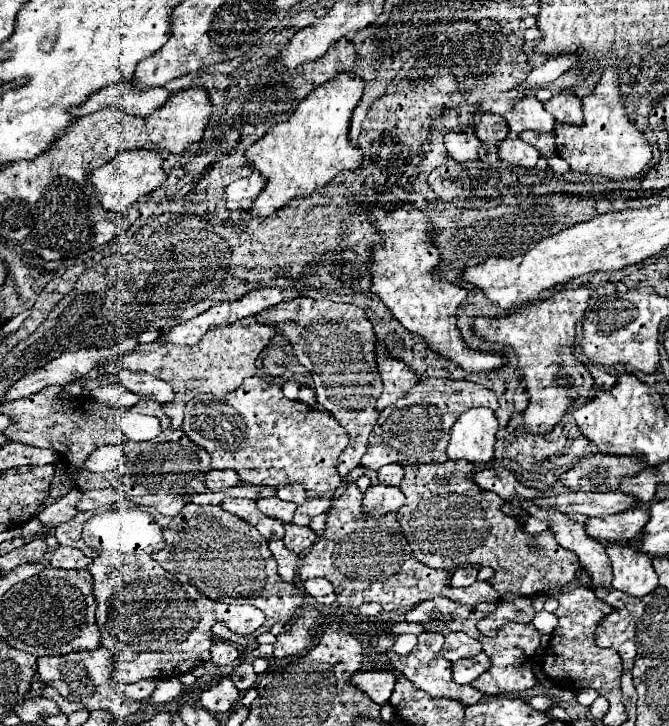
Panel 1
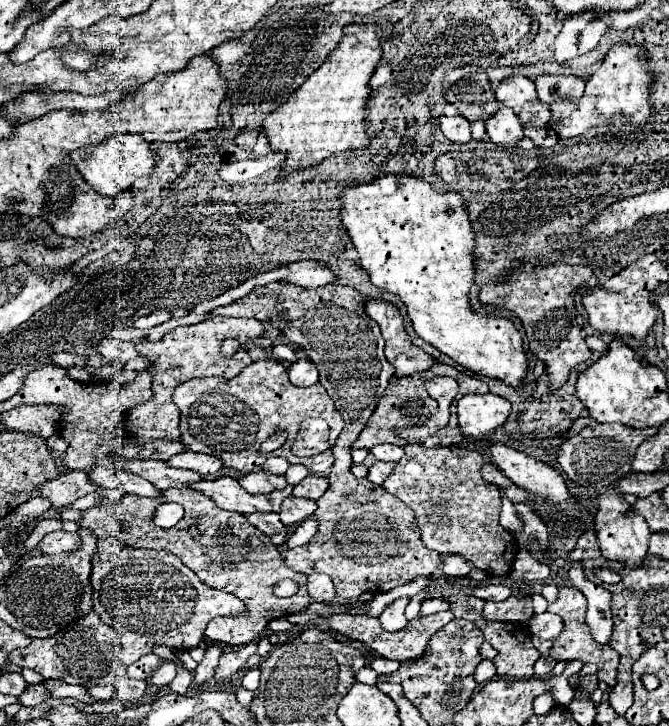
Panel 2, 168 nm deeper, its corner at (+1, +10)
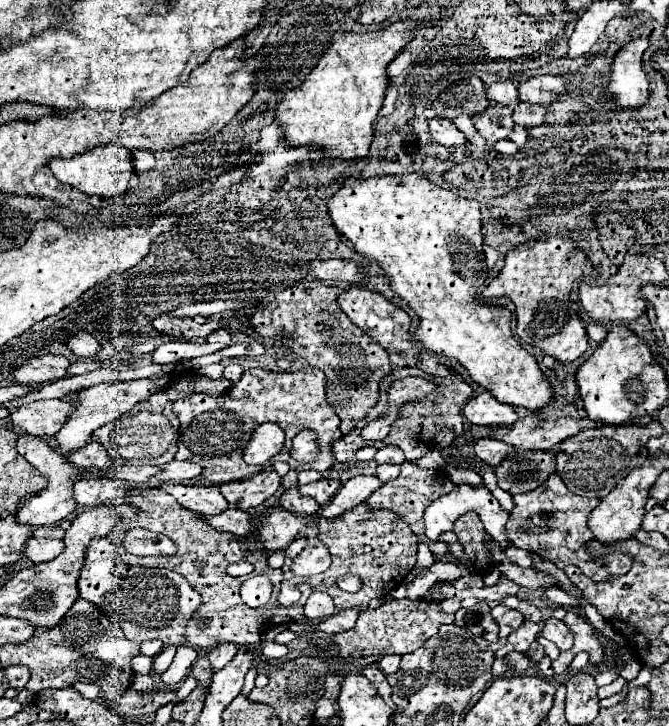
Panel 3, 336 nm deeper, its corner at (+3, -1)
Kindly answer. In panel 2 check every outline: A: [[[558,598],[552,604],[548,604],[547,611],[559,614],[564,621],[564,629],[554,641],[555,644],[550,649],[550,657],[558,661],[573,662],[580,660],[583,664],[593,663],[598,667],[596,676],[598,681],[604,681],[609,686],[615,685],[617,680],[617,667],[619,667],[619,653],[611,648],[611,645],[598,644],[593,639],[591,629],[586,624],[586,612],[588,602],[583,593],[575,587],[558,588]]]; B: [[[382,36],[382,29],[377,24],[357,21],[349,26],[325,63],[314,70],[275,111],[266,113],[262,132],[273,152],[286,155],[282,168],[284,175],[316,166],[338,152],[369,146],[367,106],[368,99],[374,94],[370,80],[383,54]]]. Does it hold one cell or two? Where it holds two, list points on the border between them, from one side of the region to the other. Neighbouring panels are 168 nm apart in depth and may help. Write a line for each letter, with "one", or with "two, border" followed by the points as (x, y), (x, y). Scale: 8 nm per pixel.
A: one
B: one

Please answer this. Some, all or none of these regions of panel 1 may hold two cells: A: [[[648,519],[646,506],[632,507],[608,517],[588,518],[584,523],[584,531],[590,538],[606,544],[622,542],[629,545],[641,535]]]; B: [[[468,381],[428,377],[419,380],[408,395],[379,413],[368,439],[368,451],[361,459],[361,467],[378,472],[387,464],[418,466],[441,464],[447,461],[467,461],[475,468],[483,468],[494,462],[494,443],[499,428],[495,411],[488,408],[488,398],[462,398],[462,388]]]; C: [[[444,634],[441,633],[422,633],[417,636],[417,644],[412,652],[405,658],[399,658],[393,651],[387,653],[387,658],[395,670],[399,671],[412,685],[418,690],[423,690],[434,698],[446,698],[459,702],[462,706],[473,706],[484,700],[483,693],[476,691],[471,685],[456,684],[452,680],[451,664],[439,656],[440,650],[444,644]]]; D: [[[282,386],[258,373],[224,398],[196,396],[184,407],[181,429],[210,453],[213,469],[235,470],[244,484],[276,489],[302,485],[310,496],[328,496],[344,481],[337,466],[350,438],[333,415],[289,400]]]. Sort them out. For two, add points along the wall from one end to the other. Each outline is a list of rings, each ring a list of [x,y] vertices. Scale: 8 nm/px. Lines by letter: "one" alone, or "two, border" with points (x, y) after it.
A: one
B: two, border (487, 408), (471, 407), (455, 420), (450, 428), (445, 448), (444, 455), (448, 460)
C: one
D: one

